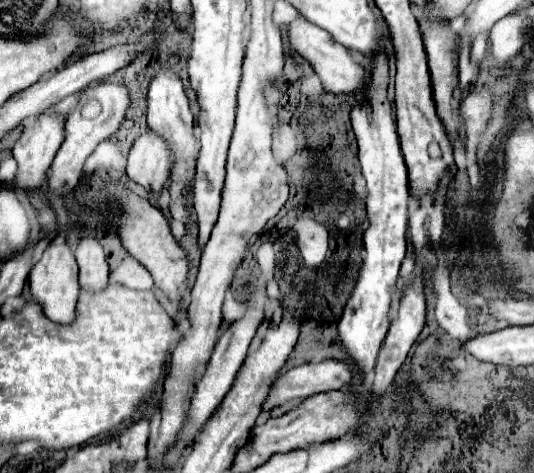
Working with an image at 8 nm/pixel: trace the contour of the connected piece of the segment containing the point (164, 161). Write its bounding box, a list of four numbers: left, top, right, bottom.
[126,132,172,194]

